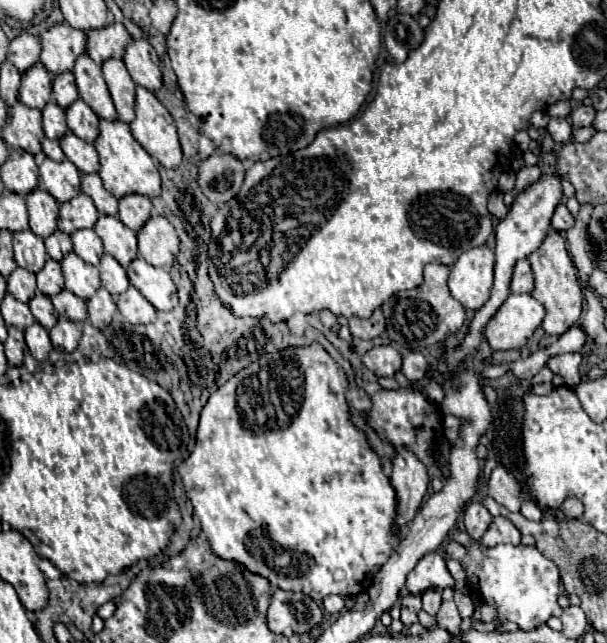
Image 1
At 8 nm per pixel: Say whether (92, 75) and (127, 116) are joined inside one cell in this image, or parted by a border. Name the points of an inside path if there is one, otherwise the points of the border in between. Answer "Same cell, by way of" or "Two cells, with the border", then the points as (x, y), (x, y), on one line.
Two cells, with the border (101, 67), (104, 80), (108, 85), (108, 90), (110, 91), (112, 100), (114, 101), (114, 106), (116, 107), (118, 113), (118, 119)

